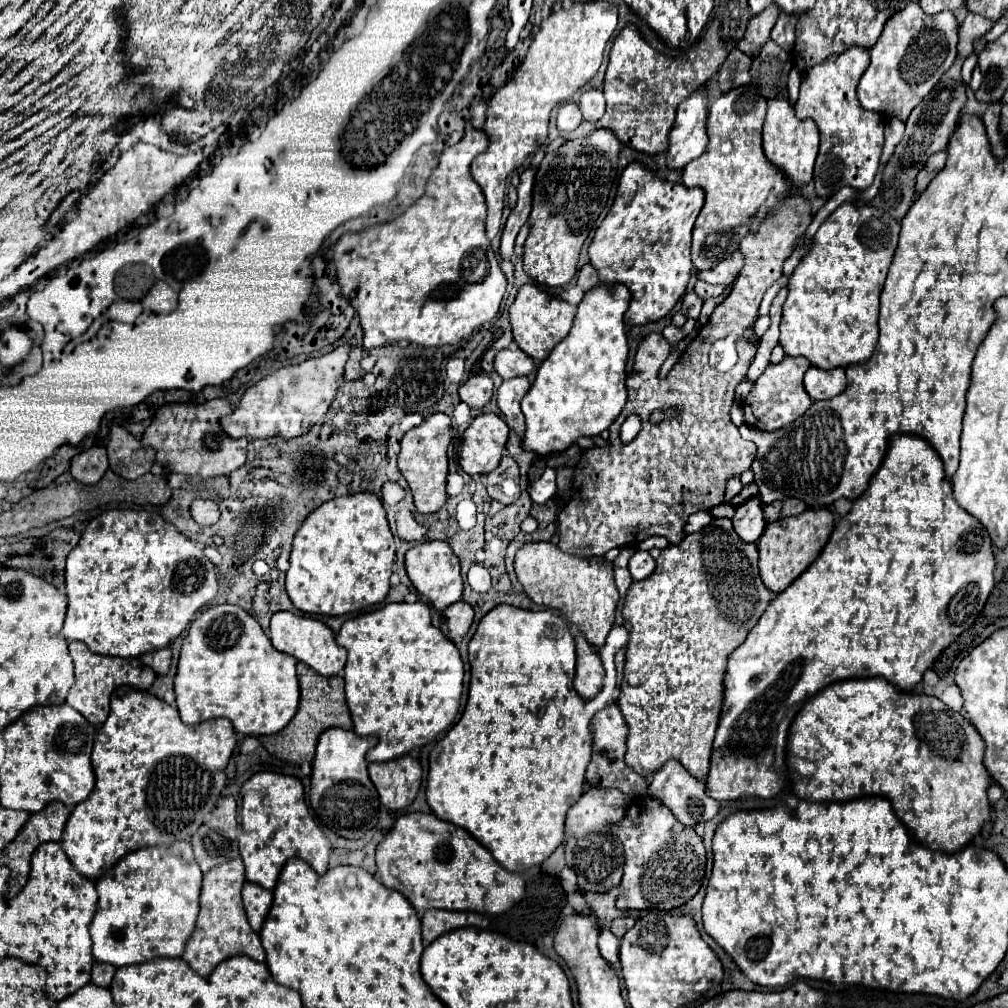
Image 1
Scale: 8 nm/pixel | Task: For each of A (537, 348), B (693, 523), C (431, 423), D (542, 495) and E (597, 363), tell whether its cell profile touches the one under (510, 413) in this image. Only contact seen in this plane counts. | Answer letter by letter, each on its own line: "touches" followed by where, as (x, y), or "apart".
A: apart
B: apart
C: apart
D: apart
E: touches (522, 410)

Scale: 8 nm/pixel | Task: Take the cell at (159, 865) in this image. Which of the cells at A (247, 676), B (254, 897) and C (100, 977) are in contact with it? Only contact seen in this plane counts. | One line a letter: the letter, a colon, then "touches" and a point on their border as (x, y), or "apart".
A: apart
B: apart
C: touches (106, 963)

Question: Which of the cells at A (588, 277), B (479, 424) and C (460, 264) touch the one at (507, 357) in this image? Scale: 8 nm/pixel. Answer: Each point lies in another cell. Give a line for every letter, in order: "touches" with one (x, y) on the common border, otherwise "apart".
A: apart
B: apart
C: apart

